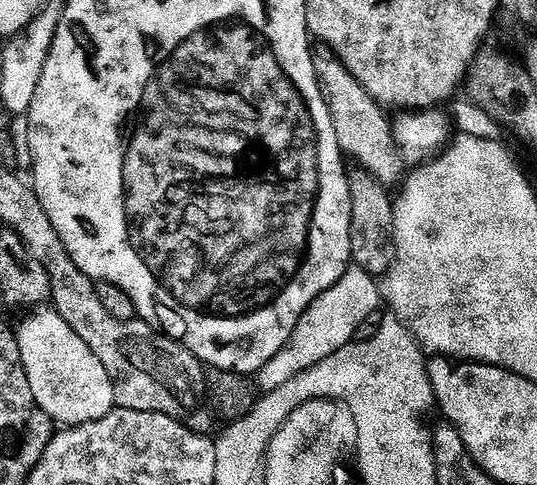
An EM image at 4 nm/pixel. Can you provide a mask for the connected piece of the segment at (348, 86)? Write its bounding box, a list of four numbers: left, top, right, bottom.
[313,53,396,180]

